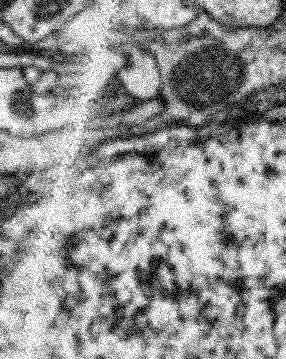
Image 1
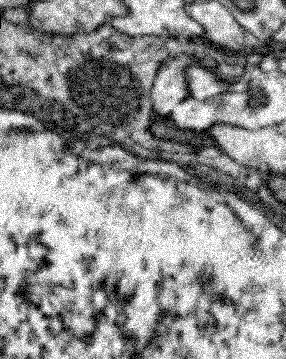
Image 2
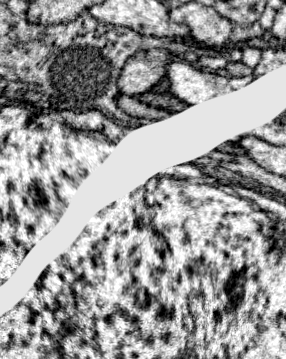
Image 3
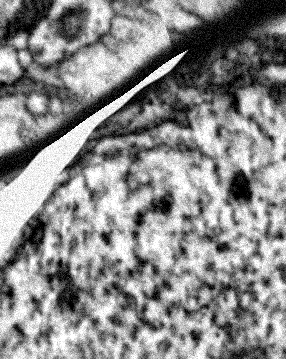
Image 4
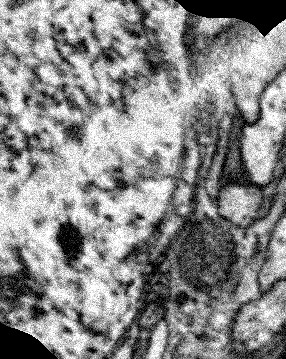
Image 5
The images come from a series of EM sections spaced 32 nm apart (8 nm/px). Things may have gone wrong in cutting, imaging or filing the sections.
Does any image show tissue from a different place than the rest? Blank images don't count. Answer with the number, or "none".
none

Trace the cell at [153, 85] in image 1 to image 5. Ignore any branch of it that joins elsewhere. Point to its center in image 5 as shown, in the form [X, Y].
[240, 205]

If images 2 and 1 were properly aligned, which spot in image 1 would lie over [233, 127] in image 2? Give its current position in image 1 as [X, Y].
[47, 133]

